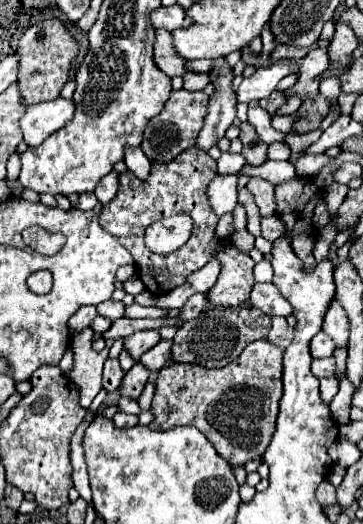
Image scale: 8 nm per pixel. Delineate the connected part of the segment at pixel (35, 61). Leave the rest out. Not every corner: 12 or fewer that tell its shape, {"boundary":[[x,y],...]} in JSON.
{"boundary":[[62,20],[20,38],[24,104],[54,100],[78,42]]}

